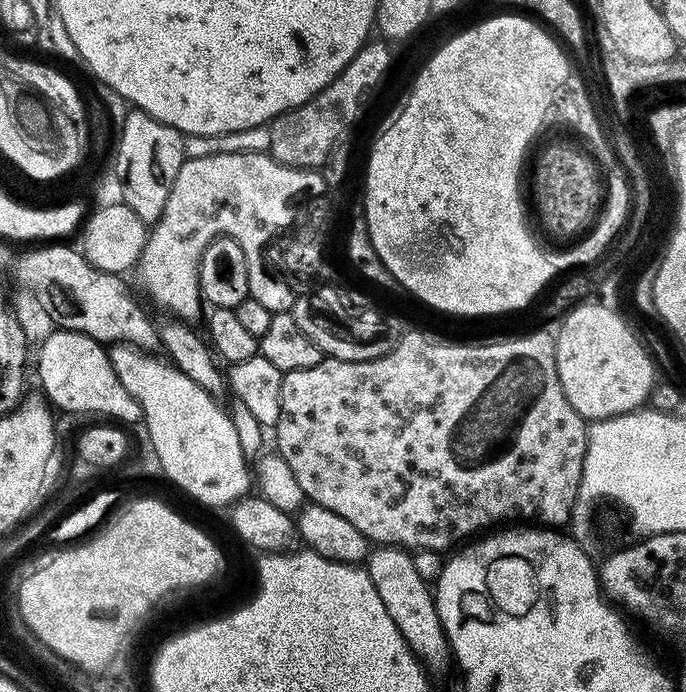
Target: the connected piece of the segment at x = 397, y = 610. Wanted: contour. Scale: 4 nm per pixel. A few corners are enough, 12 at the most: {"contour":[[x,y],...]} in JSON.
{"contour":[[376,546],[366,567],[410,650],[432,674],[450,649],[413,553]]}

